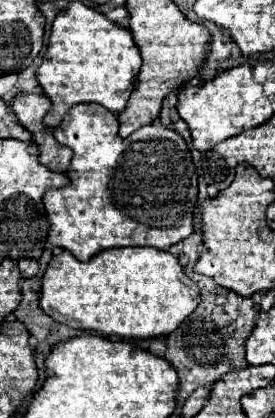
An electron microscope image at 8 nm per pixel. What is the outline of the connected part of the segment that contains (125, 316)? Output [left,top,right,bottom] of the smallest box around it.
[40,247,200,339]

